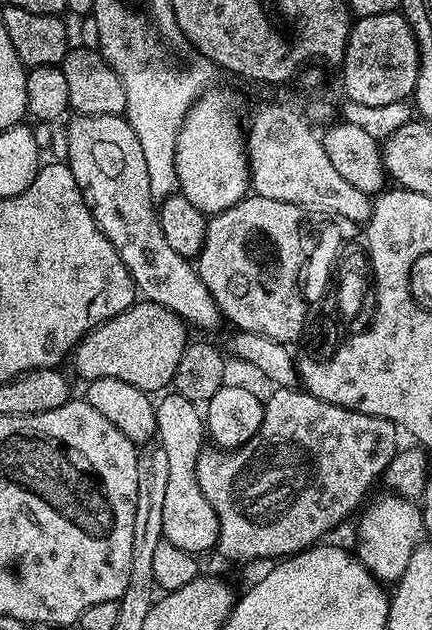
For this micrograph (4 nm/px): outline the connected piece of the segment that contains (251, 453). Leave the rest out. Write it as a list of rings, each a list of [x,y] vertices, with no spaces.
[[[277,387],[273,397],[264,402],[264,418],[258,427],[258,431],[245,445],[227,451],[219,447],[205,447],[198,455],[196,463],[198,487],[202,487],[202,495],[206,495],[206,499],[210,499],[210,507],[214,507],[214,515],[218,515],[218,539],[216,540],[218,553],[221,553],[228,561],[264,561],[267,557],[283,559],[291,557],[293,553],[301,553],[303,549],[310,549],[321,539],[327,538],[324,536],[331,529],[338,528],[352,512],[355,514],[365,504],[366,498],[369,496],[369,494],[367,495],[368,488],[375,481],[379,482],[383,478],[386,467],[394,459],[398,448],[396,433],[398,434],[396,422],[388,421],[385,417],[366,415],[341,405],[326,403],[314,395],[305,393],[303,388],[300,387],[295,389]]]

